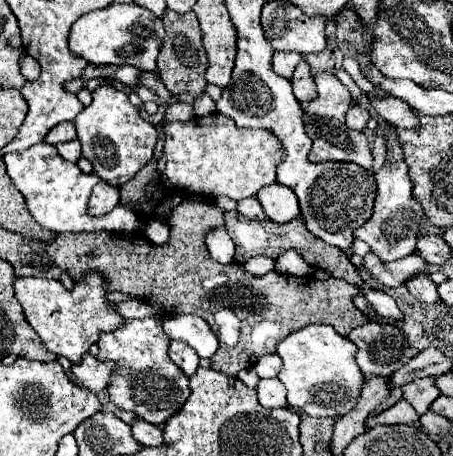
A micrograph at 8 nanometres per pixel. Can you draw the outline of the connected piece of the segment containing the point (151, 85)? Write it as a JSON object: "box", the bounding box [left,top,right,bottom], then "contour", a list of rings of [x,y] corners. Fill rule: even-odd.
{"box":[137,71,177,103],"contour":[[[141,71],[141,79],[137,81],[137,85],[143,85],[143,87],[151,89],[159,97],[159,103],[171,103],[171,101],[177,103],[177,99],[165,89],[165,85],[159,77],[159,71]]]}

